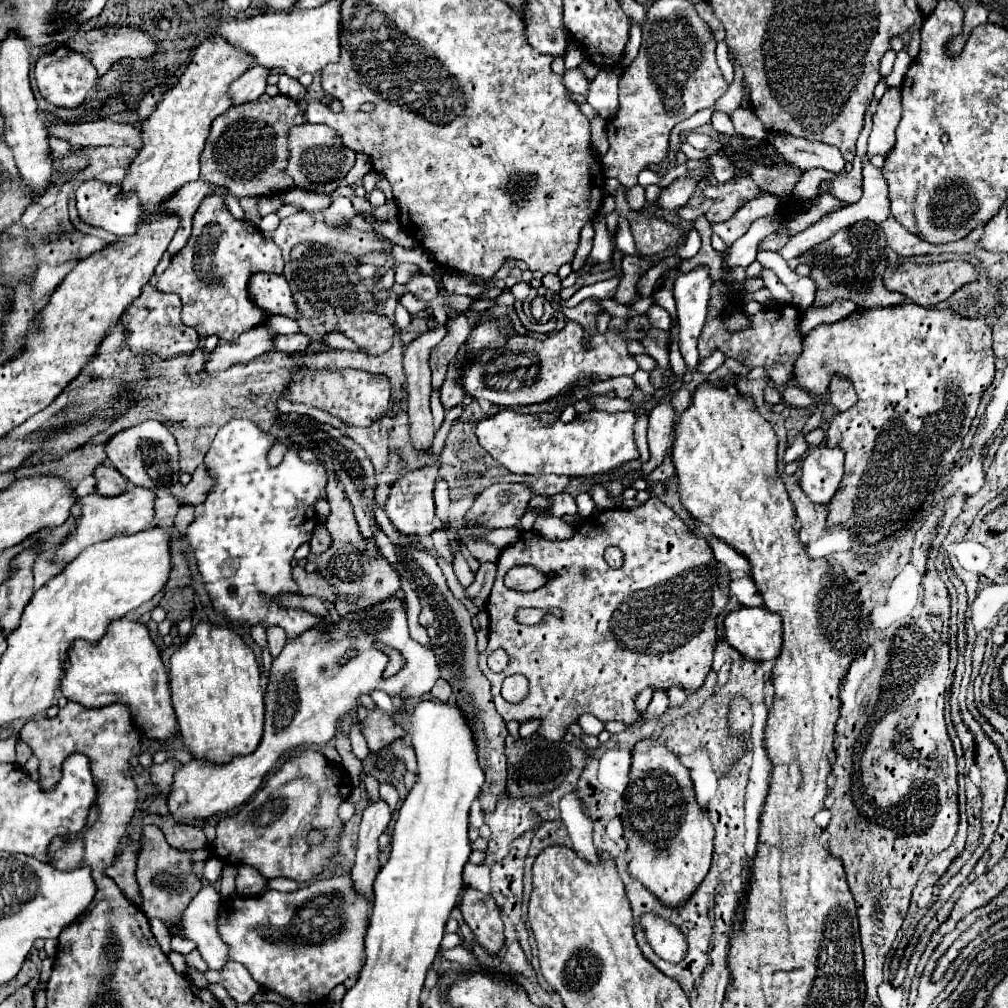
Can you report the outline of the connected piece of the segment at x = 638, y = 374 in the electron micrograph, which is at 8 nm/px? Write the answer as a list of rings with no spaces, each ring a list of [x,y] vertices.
[[[640,368],[633,375],[635,384],[638,388],[640,388],[644,394],[646,394],[646,400],[653,395],[655,392],[655,388],[652,386],[650,382],[650,374]]]

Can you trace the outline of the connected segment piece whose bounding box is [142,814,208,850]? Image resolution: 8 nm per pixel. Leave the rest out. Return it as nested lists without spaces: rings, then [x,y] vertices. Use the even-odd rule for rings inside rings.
[[[160,814],[144,816],[142,823],[143,825],[156,824],[156,826],[160,826],[168,844],[178,848],[178,850],[198,850],[198,848],[208,846],[208,840],[206,840],[202,828],[198,828],[198,826],[178,824],[172,818],[166,818],[166,816],[160,816]]]

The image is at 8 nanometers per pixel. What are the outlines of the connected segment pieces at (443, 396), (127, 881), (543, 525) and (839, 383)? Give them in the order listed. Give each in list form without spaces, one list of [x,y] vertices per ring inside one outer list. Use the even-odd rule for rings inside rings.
[[[450,362],[450,368],[448,368],[448,376],[446,376],[446,382],[440,390],[440,400],[442,400],[442,406],[446,410],[458,406],[462,402],[462,398],[466,396],[464,390],[460,390],[460,386],[456,386],[456,374],[452,374],[452,362]]]
[[[128,846],[122,856],[114,862],[114,866],[110,866],[106,870],[106,874],[110,878],[114,878],[114,882],[120,886],[120,890],[134,902],[140,906],[140,888],[138,888],[138,882],[134,878],[134,870],[136,870],[136,852],[138,848],[134,846]]]
[[[548,514],[538,516],[532,530],[538,532],[540,536],[552,538],[552,540],[566,540],[566,538],[570,538],[574,534],[574,526],[572,524],[566,524],[562,518],[548,516]]]
[[[834,376],[832,380],[830,380],[828,392],[830,392],[830,402],[832,402],[838,410],[848,410],[848,408],[852,408],[852,406],[856,404],[856,400],[858,400],[852,383],[838,376]]]

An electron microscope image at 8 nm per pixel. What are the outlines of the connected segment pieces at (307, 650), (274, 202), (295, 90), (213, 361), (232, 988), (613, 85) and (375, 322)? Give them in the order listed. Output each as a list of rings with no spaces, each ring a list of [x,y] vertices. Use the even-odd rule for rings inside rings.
[[[394,594],[364,612],[350,612],[336,624],[318,616],[318,624],[292,640],[286,640],[282,652],[272,662],[264,694],[264,734],[258,748],[252,754],[234,756],[228,762],[214,764],[192,760],[178,768],[168,792],[170,814],[188,822],[240,806],[260,788],[264,776],[276,766],[280,756],[298,748],[320,748],[332,740],[338,722],[360,704],[362,694],[382,690],[392,698],[420,698],[432,690],[438,678],[440,662],[432,648],[420,646],[408,636],[406,604],[400,596]],[[380,644],[396,648],[406,658],[404,668],[390,678],[382,676],[390,658],[380,650]],[[348,652],[354,652],[354,656],[340,664],[340,658]]]
[[[264,196],[264,198],[258,198],[258,214],[260,214],[260,216],[272,214],[272,212],[278,210],[280,206],[282,206],[282,202],[278,200],[278,196]]]
[[[280,74],[276,86],[278,86],[278,90],[280,90],[282,94],[288,94],[290,98],[300,98],[300,96],[306,92],[306,88],[304,88],[296,78],[288,78],[286,74]]]
[[[260,324],[232,342],[220,340],[218,346],[208,354],[206,374],[220,374],[238,362],[250,362],[252,358],[258,358],[260,354],[272,350],[272,338],[274,334],[266,330],[264,324]]]
[[[228,962],[222,968],[222,972],[208,970],[208,972],[204,972],[204,976],[209,983],[222,984],[238,1004],[250,1002],[252,996],[260,990],[260,984],[256,980],[252,980],[248,970],[238,962]]]
[[[601,68],[594,80],[588,82],[586,102],[602,118],[612,118],[619,108],[619,77],[609,68]]]
[[[350,312],[338,318],[338,328],[366,354],[382,354],[392,346],[394,324],[384,314]]]

